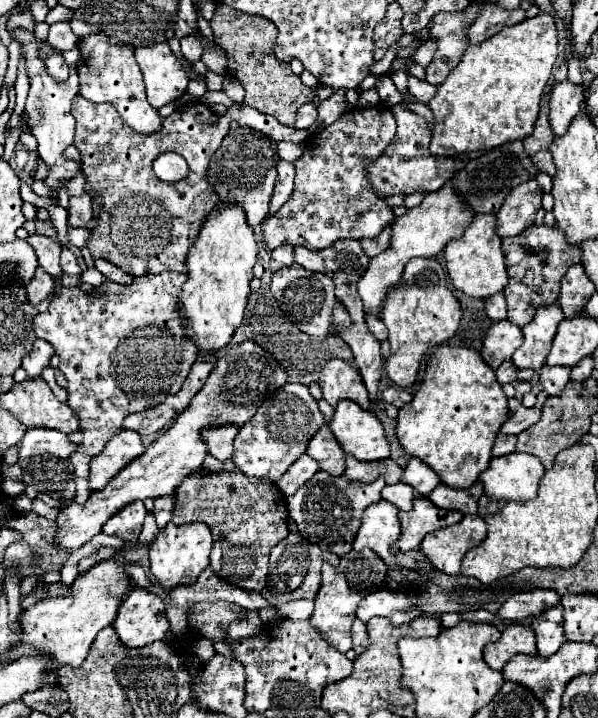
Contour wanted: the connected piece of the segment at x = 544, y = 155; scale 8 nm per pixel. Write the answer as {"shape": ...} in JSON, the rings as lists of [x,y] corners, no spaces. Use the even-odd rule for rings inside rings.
{"shape":[[[540,151],[540,153],[536,153],[536,155],[532,157],[532,161],[534,161],[534,165],[536,165],[540,171],[544,171],[544,173],[548,173],[548,175],[554,175],[556,167],[554,167],[554,161],[552,161],[550,151]]]}

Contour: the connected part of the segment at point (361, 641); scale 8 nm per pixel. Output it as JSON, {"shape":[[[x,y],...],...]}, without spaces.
{"shape":[[[356,619],[354,625],[352,625],[352,641],[354,641],[354,647],[352,649],[354,649],[356,657],[360,657],[366,651],[368,643],[370,643],[368,633],[366,633],[366,625],[360,619]]]}

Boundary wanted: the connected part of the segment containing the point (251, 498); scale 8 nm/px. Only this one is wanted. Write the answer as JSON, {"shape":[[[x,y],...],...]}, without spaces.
{"shape":[[[200,469],[188,475],[176,489],[172,523],[184,525],[190,521],[202,521],[210,527],[214,537],[210,567],[218,577],[248,591],[266,587],[268,555],[288,535],[286,497],[274,483],[242,475],[242,471],[204,473]]]}

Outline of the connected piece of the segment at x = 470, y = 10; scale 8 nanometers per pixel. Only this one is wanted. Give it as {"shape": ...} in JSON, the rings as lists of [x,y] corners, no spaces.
{"shape":[[[472,3],[464,11],[436,13],[430,19],[428,39],[436,45],[434,59],[426,67],[426,81],[430,85],[440,87],[446,81],[448,73],[458,65],[462,53],[470,45],[468,27],[470,23],[474,23],[474,17],[478,17],[480,11],[480,3]]]}

